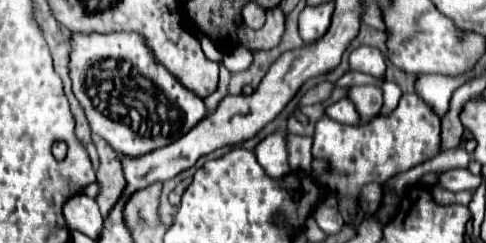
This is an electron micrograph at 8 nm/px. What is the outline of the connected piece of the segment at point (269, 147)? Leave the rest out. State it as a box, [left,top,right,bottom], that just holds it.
[255,129,291,177]

